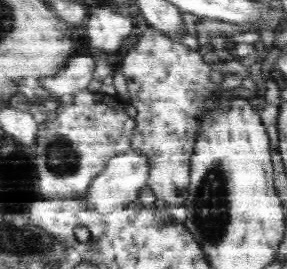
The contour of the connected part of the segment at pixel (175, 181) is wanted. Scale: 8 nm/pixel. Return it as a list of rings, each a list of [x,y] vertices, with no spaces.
[[[148,27],[139,37],[136,46],[128,50],[123,60],[120,60],[119,66],[127,80],[127,89],[130,94],[128,105],[136,107],[137,113],[134,117],[135,131],[131,137],[130,147],[142,155],[147,155],[145,158],[150,166],[147,187],[154,193],[157,200],[162,200],[168,207],[184,206],[189,197],[190,160],[199,137],[198,117],[206,113],[202,101],[208,91],[216,89],[222,83],[222,77],[226,73],[241,75],[243,78],[249,77],[246,75],[246,69],[238,61],[224,61],[214,69],[212,65],[202,61],[202,55],[198,50],[192,50],[152,27]]]

